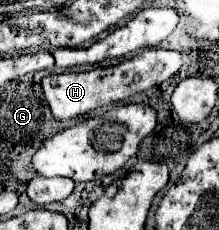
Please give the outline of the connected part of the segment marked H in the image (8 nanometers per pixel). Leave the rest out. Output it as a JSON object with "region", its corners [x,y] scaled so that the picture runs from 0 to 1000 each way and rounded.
{"region":[[[658,217],[639,235],[621,235],[594,261],[566,261],[557,278],[530,287],[493,287],[493,296],[429,296],[402,313],[292,313],[292,322],[228,322],[201,330],[183,348],[210,443],[237,478],[237,496],[265,522],[347,522],[384,496],[402,496],[429,470],[511,452],[511,443],[548,443],[566,426],[594,426],[630,400],[658,400],[694,374],[740,365],[749,348],[785,339],[813,322],[831,287],[831,252],[822,226],[795,217]]]}

